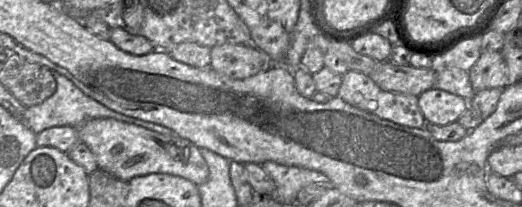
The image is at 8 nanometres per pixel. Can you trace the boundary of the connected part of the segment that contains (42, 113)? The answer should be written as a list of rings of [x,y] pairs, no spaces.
[[[53,71],[53,76],[57,83],[55,93],[40,104],[26,107],[26,111],[23,116],[24,124],[35,134],[39,134],[42,131],[55,126],[79,127],[83,123],[96,118],[113,118],[118,121],[134,124],[161,134],[174,134],[172,129],[160,124],[130,117],[107,108],[100,102],[86,95],[71,80],[56,71]]]

